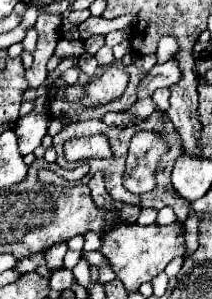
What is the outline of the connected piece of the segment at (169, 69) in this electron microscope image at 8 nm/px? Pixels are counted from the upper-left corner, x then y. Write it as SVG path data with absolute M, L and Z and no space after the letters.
M170 60L166 64L156 64L148 76L140 82L138 86L138 98L146 98L152 96L158 88L170 88L174 86L178 80L182 78L182 68L178 66L178 62Z

